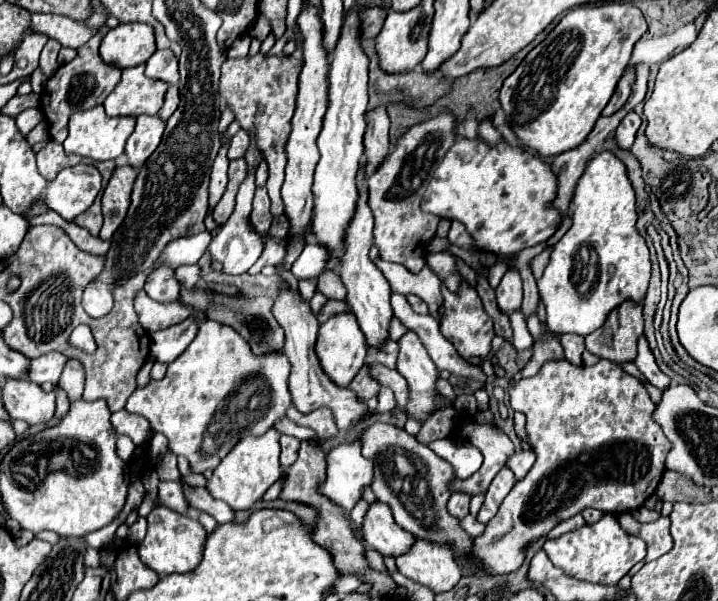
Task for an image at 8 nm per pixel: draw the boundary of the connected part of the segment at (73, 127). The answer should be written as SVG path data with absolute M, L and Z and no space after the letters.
M102 105L92 107L90 111L76 111L70 117L70 135L64 141L66 153L76 153L82 157L90 157L94 161L106 161L106 159L116 159L124 153L126 139L134 131L136 117L108 117Z

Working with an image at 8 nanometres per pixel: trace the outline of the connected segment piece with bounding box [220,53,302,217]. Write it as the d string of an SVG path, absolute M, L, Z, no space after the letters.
M254 55L244 59L226 59L222 65L220 77L220 95L224 97L226 105L234 111L236 121L242 129L254 131L258 149L264 153L268 163L268 181L266 189L272 201L272 215L282 215L282 199L280 187L284 181L284 167L286 167L286 153L284 145L290 135L290 119L294 115L296 91L298 91L298 75L302 69L302 61L296 57L266 57Z

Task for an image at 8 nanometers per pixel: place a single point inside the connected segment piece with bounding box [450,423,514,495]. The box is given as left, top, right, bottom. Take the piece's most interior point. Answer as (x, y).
(495, 446)

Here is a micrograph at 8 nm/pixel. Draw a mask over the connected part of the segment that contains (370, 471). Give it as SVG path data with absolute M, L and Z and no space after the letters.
M360 441L336 445L328 453L326 479L318 487L318 493L342 507L346 513L350 513L362 499L364 489L372 485L374 477L374 463L372 459L362 457L360 447Z

